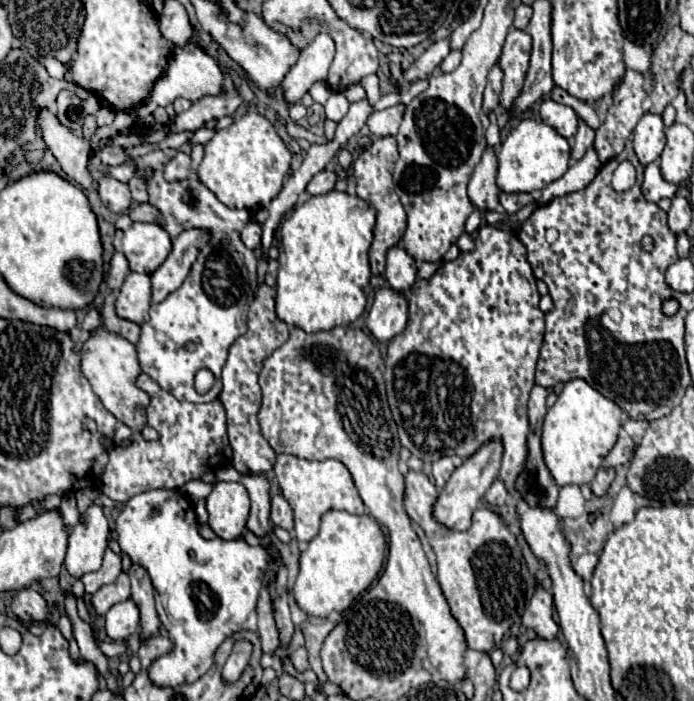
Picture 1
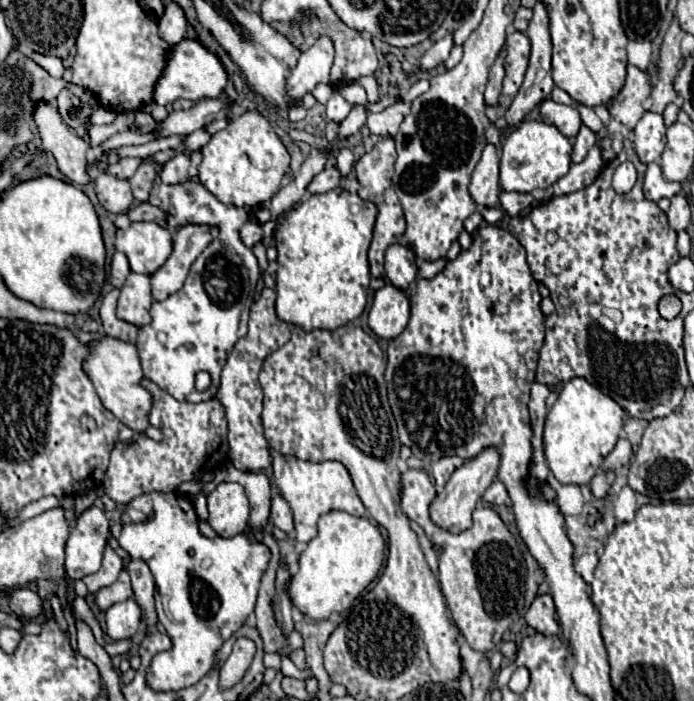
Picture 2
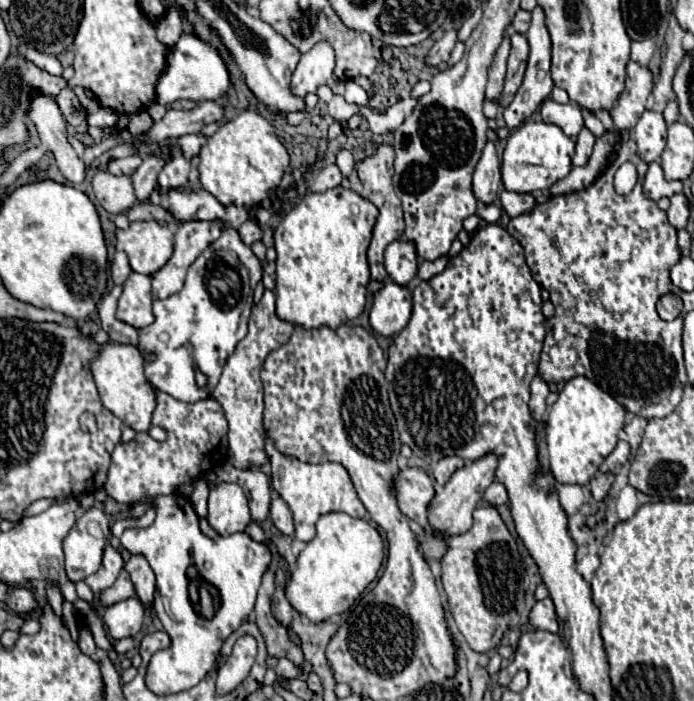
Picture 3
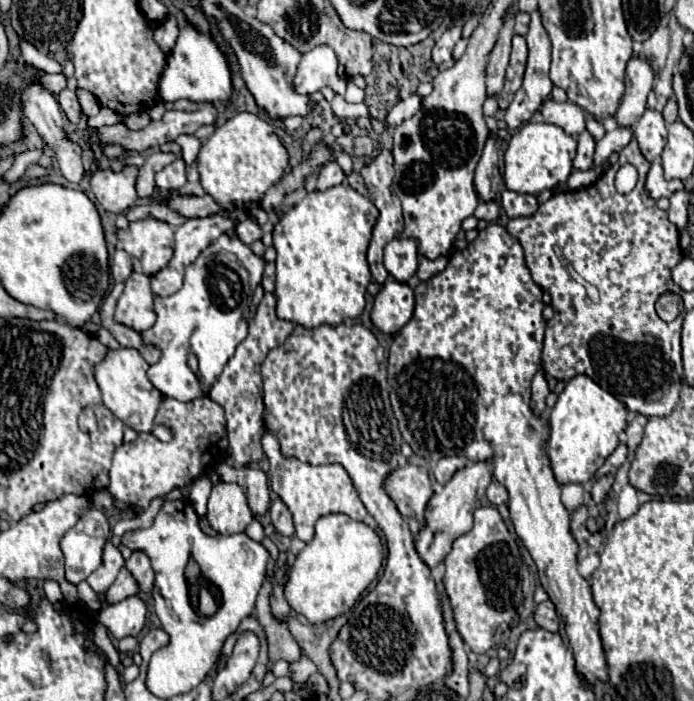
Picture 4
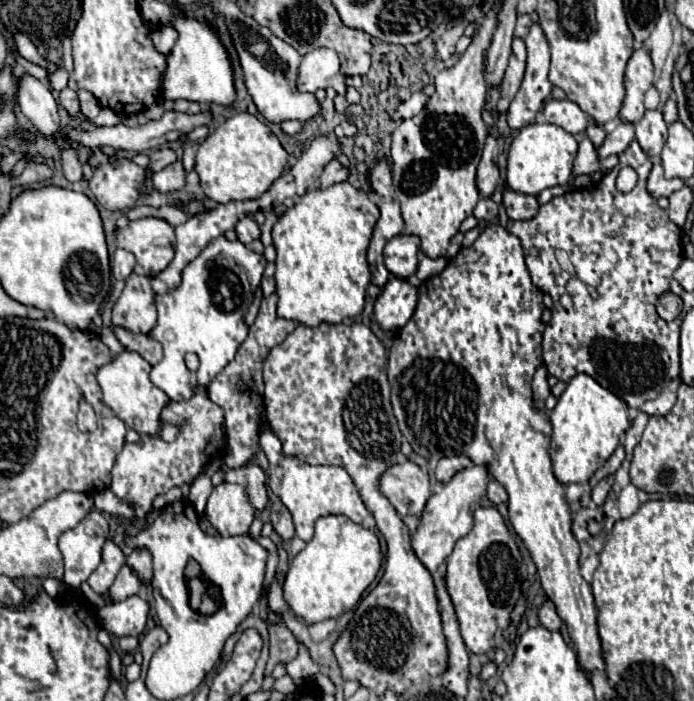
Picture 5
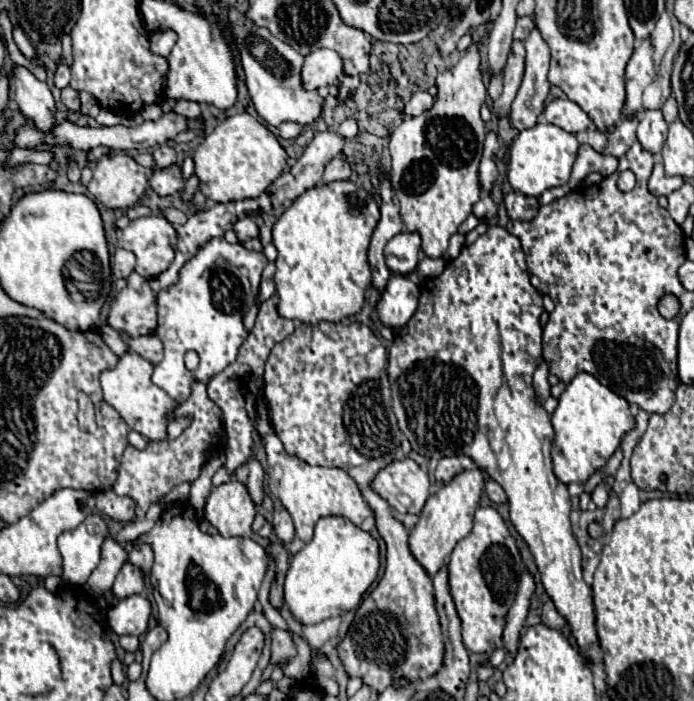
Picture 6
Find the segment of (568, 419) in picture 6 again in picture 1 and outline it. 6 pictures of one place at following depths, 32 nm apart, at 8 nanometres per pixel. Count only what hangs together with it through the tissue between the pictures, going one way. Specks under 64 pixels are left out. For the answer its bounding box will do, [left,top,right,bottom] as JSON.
[542,380,620,486]

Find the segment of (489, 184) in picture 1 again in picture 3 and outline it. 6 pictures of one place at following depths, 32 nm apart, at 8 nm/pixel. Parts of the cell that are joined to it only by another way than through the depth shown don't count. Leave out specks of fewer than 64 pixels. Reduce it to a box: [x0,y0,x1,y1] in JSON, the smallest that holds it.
[472,142,500,204]

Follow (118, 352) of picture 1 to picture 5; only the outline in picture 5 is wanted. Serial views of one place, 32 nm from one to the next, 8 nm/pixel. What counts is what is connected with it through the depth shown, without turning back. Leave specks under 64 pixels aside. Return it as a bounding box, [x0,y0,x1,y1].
[96,350,170,436]

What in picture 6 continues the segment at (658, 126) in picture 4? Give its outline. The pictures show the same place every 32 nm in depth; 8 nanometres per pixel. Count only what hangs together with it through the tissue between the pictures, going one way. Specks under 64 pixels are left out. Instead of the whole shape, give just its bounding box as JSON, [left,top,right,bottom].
[638,110,668,154]

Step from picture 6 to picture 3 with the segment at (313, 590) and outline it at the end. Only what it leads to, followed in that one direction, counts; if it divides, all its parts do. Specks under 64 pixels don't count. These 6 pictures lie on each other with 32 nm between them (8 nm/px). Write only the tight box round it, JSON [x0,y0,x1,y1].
[286,512,384,622]

